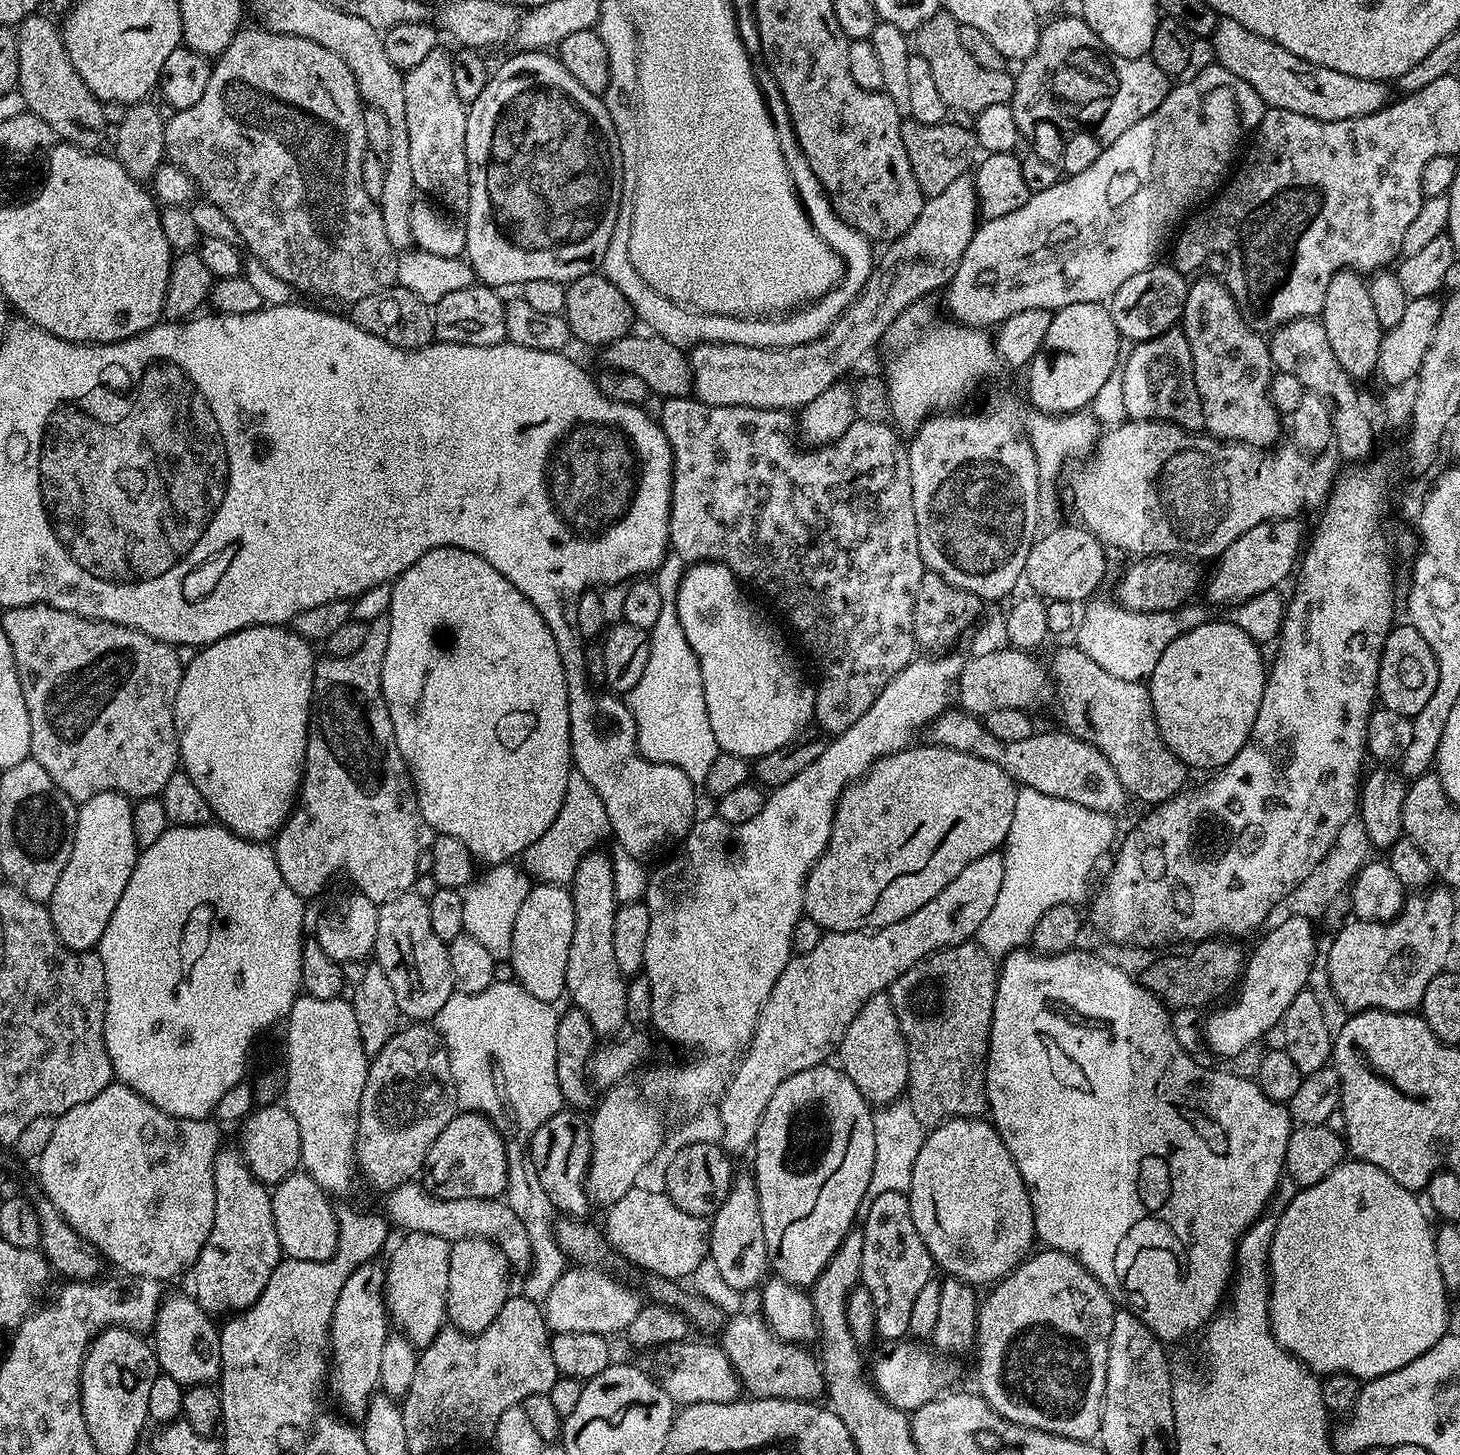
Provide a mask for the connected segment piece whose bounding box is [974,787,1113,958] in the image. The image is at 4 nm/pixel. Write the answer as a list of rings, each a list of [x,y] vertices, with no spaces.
[[[1021,787],[1014,802],[1014,822],[1010,822],[1010,834],[1002,845],[1002,890],[998,890],[998,898],[990,909],[989,916],[976,931],[975,943],[985,948],[992,957],[1003,958],[1031,941],[1038,918],[1042,918],[1042,914],[1050,910],[1050,906],[1083,905],[1084,895],[1085,900],[1089,895],[1088,875],[1091,874],[1092,867],[1099,862],[1100,855],[1108,847],[1113,847],[1112,820],[1113,817],[1107,812],[1095,812],[1086,806],[1078,806],[1078,802],[1054,798],[1033,788]]]

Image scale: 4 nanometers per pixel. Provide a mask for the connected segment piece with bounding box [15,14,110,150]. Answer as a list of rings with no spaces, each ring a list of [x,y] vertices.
[[[41,14],[24,17],[15,29],[18,42],[18,91],[27,111],[34,113],[54,130],[63,143],[79,148],[96,150],[101,147],[104,135],[109,135],[110,124],[104,117],[105,105],[82,82],[78,70],[70,62],[64,49],[61,29],[56,28]]]

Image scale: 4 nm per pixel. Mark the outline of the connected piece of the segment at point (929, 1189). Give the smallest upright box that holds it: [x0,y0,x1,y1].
[906,1118,1036,1286]

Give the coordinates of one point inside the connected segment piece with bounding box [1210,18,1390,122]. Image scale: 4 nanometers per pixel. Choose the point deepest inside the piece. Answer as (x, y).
(1283, 80)

